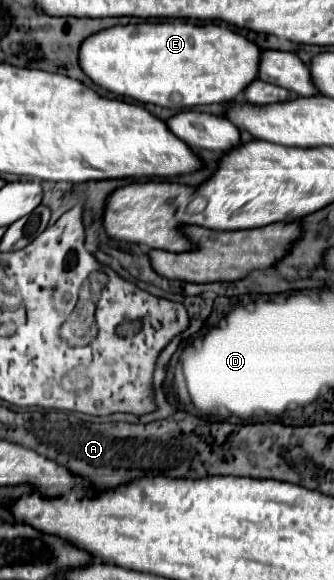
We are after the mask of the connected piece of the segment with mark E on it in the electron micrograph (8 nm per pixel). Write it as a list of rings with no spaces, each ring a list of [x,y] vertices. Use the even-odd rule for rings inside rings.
[[[175,19],[165,23],[115,25],[83,39],[79,67],[99,87],[169,109],[225,103],[235,99],[255,77],[259,47],[221,25],[195,25]]]

